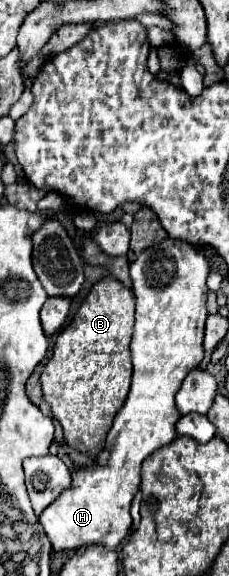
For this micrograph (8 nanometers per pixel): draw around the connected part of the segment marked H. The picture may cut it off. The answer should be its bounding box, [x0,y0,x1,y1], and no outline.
[40,240,210,552]

